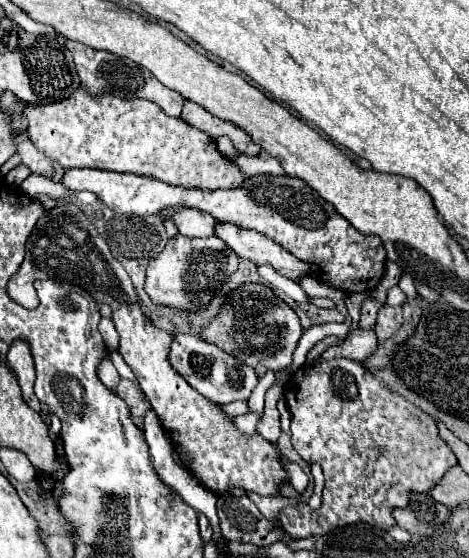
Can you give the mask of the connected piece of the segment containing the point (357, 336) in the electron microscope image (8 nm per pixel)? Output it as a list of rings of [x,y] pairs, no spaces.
[[[355,329],[353,333],[347,335],[347,339],[335,347],[329,347],[321,359],[333,359],[333,355],[341,355],[347,359],[357,359],[365,361],[377,351],[377,335],[375,331],[361,331]]]

